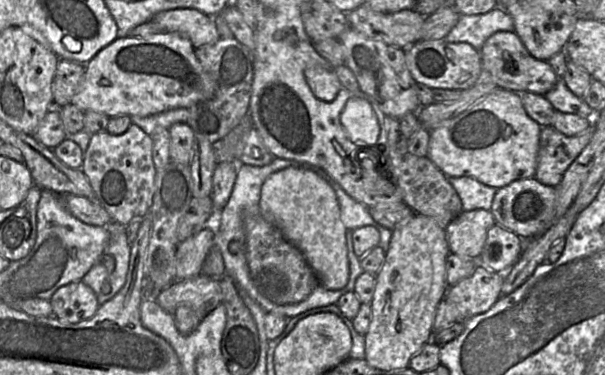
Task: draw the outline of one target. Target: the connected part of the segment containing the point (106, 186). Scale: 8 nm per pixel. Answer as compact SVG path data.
M134 123L120 135L112 135L107 131L92 134L81 170L112 221L126 226L132 220L141 219L149 213L157 171L152 149L151 136Z

